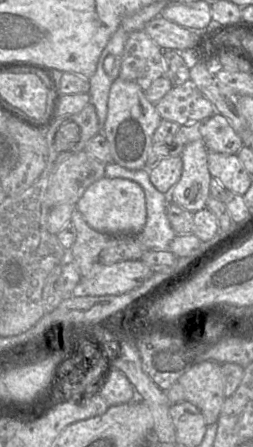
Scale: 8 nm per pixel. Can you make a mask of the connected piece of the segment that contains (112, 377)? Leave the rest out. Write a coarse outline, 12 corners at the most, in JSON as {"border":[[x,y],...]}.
{"border":[[110,367],[96,393],[109,406],[143,402],[125,374]]}

